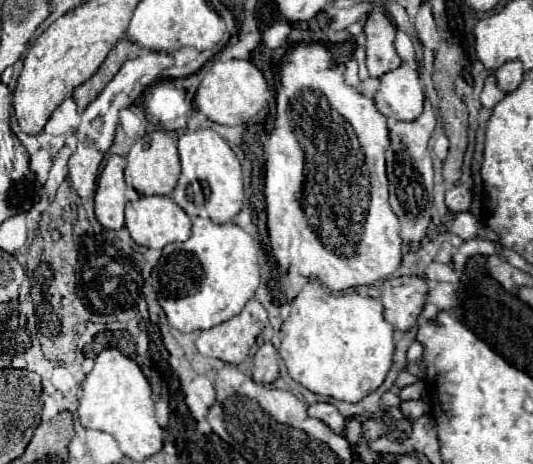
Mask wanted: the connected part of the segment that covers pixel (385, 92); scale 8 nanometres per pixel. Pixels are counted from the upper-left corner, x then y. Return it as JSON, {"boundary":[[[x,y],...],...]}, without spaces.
{"boundary":[[[401,64],[397,70],[381,76],[379,82],[381,86],[375,94],[375,104],[383,116],[401,122],[413,122],[421,116],[425,94],[419,74],[413,68]]]}

